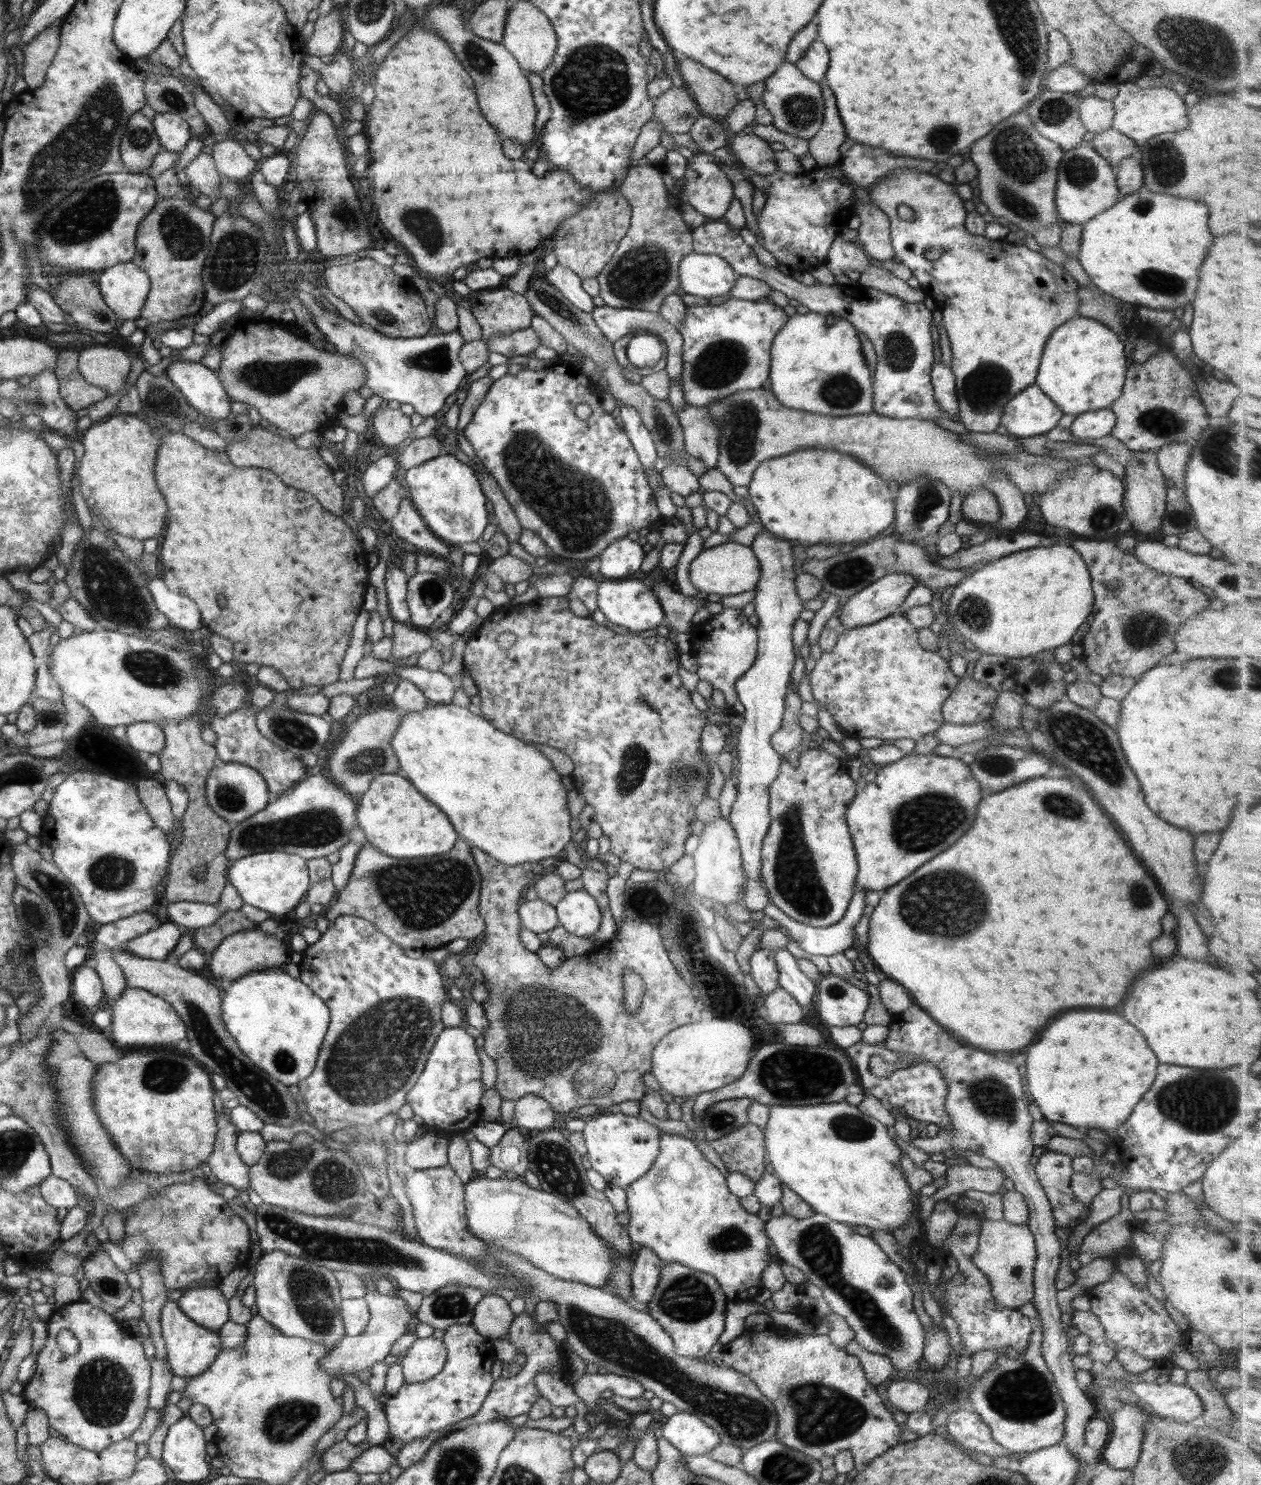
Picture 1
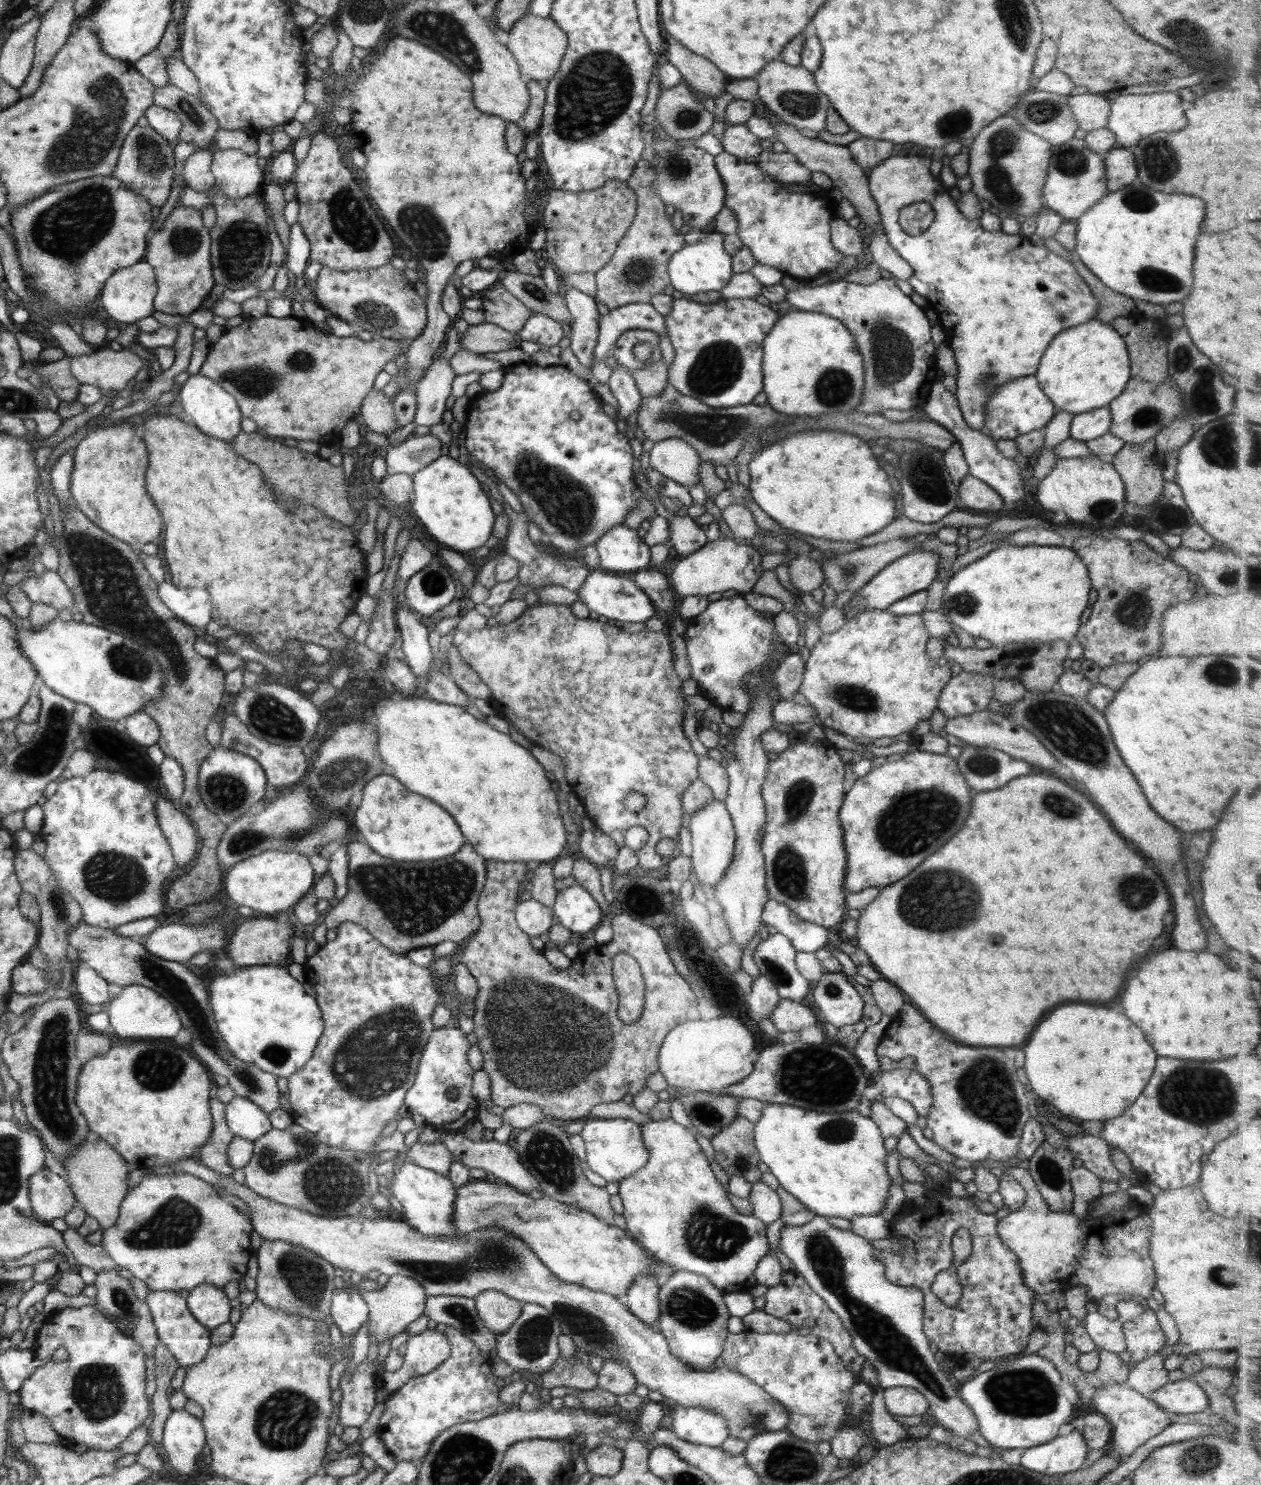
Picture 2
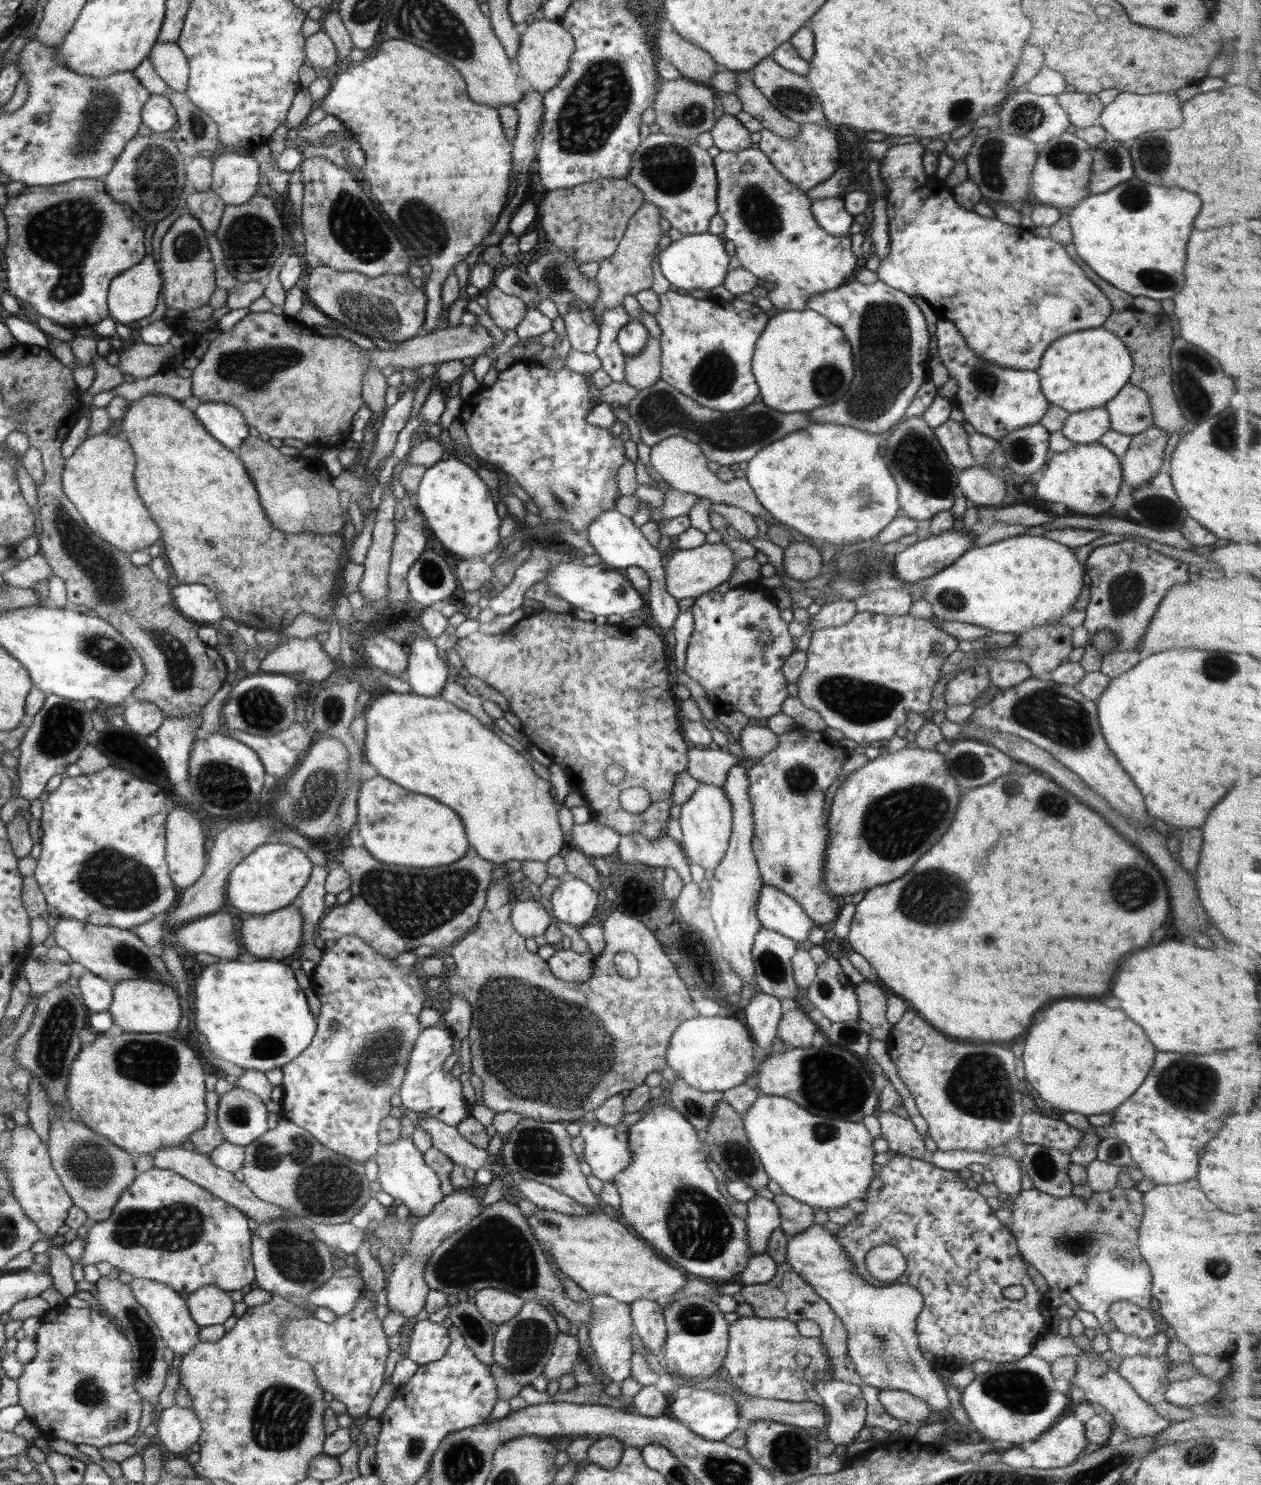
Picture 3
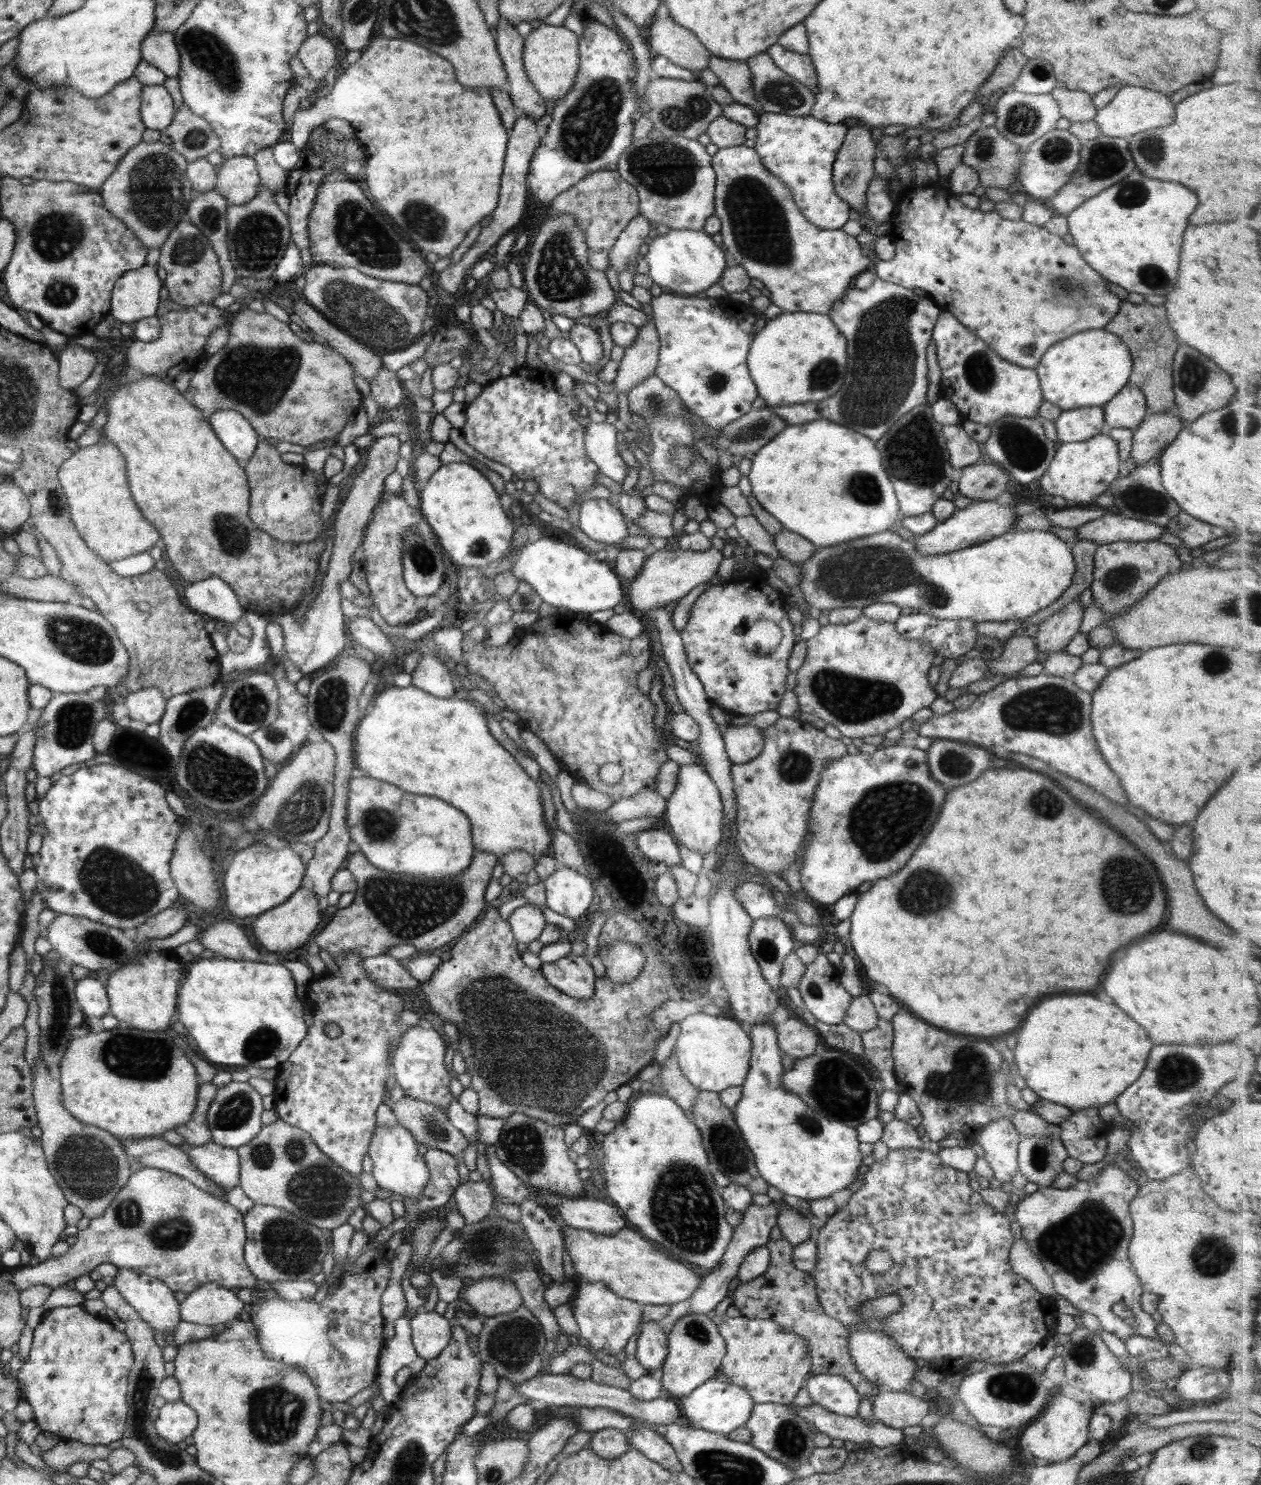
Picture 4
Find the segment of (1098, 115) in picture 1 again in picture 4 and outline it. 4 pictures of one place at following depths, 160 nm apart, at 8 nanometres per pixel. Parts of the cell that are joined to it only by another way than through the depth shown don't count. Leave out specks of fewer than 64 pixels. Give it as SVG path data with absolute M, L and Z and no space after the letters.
M1054 88L1049 96L1056 100L1062 118L1072 122L1094 121L1096 107L1092 103L1093 96L1082 90Z

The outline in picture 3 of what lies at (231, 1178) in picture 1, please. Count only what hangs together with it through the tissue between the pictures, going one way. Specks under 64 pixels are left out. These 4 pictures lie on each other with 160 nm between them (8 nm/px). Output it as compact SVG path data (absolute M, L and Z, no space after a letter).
M215 1091L207 1092L206 1097L206 1124L200 1130L190 1135L190 1140L196 1148L196 1152L200 1152L208 1156L219 1144L225 1141L221 1128L217 1119L217 1108L219 1105L220 1095Z

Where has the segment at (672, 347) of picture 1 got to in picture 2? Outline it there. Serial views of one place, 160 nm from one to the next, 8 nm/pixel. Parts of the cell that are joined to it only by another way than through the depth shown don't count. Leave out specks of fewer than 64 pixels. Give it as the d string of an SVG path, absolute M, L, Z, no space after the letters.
M632 303L623 307L613 308L606 315L599 315L598 340L593 350L592 376L602 384L609 381L612 368L606 365L604 359L608 350L618 340L618 337L630 329L642 329L655 332L657 335L667 335L667 326L662 316L650 304Z

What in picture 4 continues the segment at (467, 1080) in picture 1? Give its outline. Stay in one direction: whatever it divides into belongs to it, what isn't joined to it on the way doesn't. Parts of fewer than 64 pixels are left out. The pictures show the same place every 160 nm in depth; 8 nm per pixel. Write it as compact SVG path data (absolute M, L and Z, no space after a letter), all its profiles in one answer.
M418 1024L404 1030L392 1053L391 1070L405 1094L416 1100L431 1102L438 1108L447 1111L453 1096L450 1092L451 1076L444 1065L444 1054L447 1051L447 1046L442 1041L443 1038L428 1024L424 1026Z

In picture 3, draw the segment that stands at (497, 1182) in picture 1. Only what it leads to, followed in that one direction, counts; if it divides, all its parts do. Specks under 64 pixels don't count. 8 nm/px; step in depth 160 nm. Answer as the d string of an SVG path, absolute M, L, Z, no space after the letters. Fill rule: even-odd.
M454 1190L452 1194L442 1197L430 1215L418 1220L413 1225L407 1252L398 1258L387 1278L385 1288L387 1288L386 1300L389 1310L399 1312L406 1320L406 1318L418 1316L419 1312L425 1308L426 1296L431 1289L424 1280L424 1273L427 1272L425 1262L445 1238L464 1228L466 1224L482 1213L481 1202L482 1195L479 1195L477 1191ZM542 1209L533 1213L527 1221L543 1252L549 1252L555 1266L590 1296L608 1294L628 1304L638 1299L659 1302L680 1292L689 1281L683 1270L662 1258L648 1242L602 1212L586 1217L564 1216Z

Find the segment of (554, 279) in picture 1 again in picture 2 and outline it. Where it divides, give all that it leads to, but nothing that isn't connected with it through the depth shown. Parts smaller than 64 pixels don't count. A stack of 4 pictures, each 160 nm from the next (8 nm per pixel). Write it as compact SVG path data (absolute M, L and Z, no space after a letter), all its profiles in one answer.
M568 287L565 303L571 314L572 334L569 338L570 350L577 356L582 366L593 364L593 350L598 340L599 313L593 296Z

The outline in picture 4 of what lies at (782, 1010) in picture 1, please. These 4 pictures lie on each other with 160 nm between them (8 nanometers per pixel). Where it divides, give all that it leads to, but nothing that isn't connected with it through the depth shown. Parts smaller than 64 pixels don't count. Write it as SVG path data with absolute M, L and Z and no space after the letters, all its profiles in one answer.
M790 1017L787 1021L774 1027L777 1032L778 1046L781 1048L782 1054L792 1056L794 1060L814 1054L820 1036L804 1020Z

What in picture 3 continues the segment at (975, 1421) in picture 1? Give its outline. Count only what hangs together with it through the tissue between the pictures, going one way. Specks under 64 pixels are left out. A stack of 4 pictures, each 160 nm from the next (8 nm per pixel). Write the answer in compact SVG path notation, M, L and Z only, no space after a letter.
M814 1223L801 1233L788 1236L786 1261L841 1318L847 1330L848 1354L866 1384L879 1388L881 1391L909 1392L912 1396L924 1400L932 1409L936 1419L939 1419L940 1412L951 1408L946 1386L919 1347L916 1323L924 1306L924 1297L917 1288L914 1286L877 1287L865 1281L855 1271L855 1266L840 1241L818 1223Z

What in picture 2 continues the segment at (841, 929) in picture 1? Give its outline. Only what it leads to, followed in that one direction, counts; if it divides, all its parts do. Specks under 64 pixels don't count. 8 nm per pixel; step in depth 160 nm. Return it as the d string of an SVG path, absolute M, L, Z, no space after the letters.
M768 899L763 908L762 921L786 936L797 952L816 953L828 943L828 930L824 926L800 919L788 905Z

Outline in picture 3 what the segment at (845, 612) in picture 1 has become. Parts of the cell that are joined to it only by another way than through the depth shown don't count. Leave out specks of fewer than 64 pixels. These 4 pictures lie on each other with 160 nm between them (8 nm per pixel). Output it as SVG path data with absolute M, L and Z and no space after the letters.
M950 529L938 536L930 536L918 540L904 551L898 552L893 558L893 568L896 577L904 583L918 583L947 568L966 550L970 550L977 539L973 531Z

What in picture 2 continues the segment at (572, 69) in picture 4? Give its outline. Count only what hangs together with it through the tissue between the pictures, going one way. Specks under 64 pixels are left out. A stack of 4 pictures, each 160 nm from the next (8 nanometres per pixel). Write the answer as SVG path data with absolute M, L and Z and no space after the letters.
M529 10L509 31L510 40L506 44L515 56L524 78L536 80L544 86L555 76L568 46L566 33L550 18L541 18Z

